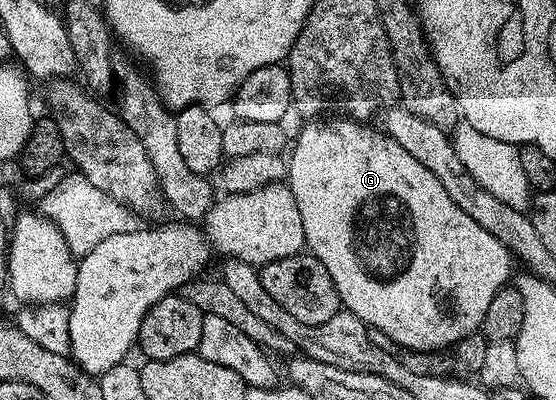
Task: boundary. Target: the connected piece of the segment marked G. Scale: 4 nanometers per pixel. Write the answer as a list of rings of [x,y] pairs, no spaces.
[[[310,119],[298,133],[298,138],[293,138],[292,148],[288,153],[288,184],[292,195],[296,199],[296,207],[300,207],[300,219],[304,222],[304,235],[306,236],[306,249],[313,253],[320,263],[332,275],[332,283],[336,283],[336,291],[342,300],[342,309],[358,316],[360,320],[375,334],[387,337],[387,342],[395,341],[406,349],[415,349],[418,353],[430,353],[433,349],[449,350],[460,339],[479,332],[482,328],[484,311],[488,311],[488,303],[511,280],[512,270],[516,265],[515,258],[496,235],[488,235],[476,219],[464,215],[456,203],[452,203],[448,191],[440,187],[440,179],[428,171],[428,167],[422,166],[396,139],[392,139],[381,128],[373,129],[373,124],[352,121],[349,119]]]

